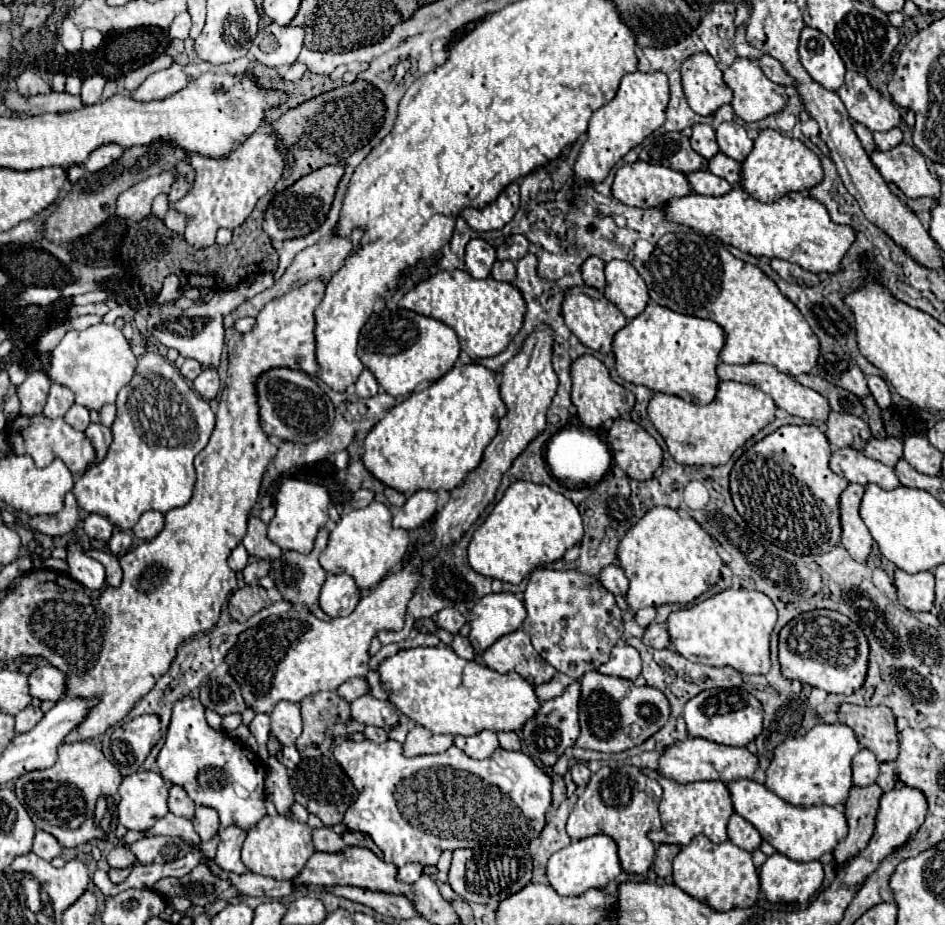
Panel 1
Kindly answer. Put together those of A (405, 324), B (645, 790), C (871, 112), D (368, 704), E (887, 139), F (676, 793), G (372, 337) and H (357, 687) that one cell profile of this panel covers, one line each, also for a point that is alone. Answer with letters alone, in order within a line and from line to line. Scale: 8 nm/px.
A G
B
C
D
E
F
H

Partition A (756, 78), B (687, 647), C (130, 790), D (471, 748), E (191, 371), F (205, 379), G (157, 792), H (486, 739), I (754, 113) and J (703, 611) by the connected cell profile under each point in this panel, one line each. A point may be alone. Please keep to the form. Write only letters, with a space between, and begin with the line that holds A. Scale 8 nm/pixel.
A I
B J
C G
D H
E
F

